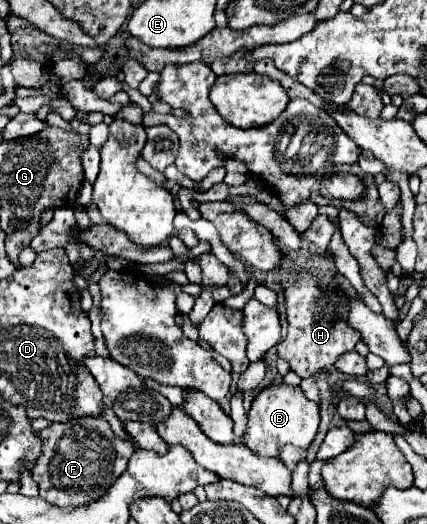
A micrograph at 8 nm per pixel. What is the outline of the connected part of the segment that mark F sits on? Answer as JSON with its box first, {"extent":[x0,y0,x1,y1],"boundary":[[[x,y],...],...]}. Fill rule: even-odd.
{"extent":[33,417,133,507],"boundary":[[[103,417],[51,423],[39,433],[39,439],[43,449],[33,465],[33,479],[39,485],[39,497],[59,507],[81,507],[103,497],[125,473],[133,455],[133,447],[119,439]]]}

